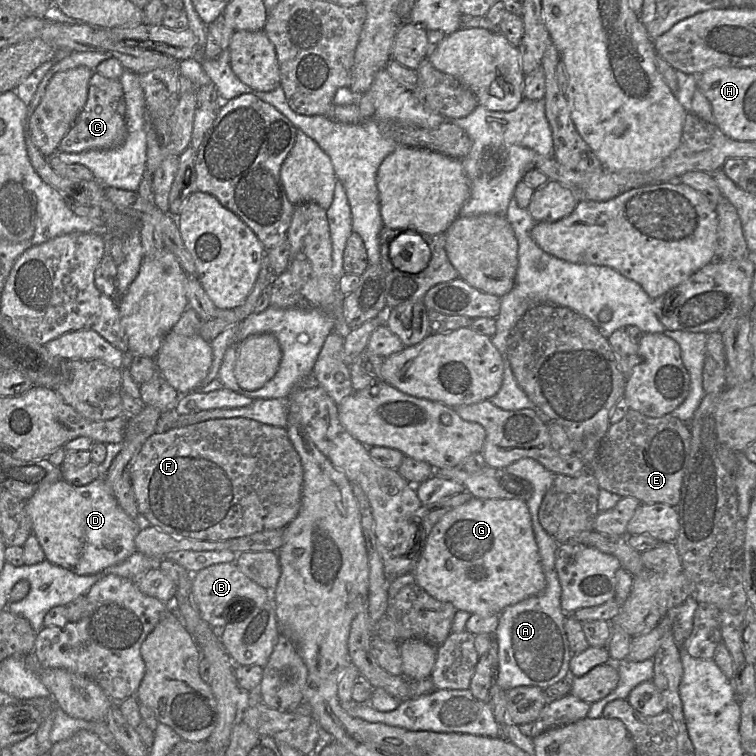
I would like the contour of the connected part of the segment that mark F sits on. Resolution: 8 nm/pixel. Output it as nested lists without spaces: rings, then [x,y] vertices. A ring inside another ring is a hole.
[[[245,417],[209,419],[199,423],[155,433],[142,447],[131,470],[138,512],[163,532],[199,541],[220,541],[251,535],[264,530],[285,528],[298,514],[301,504],[303,469],[300,457],[285,428],[260,423]]]

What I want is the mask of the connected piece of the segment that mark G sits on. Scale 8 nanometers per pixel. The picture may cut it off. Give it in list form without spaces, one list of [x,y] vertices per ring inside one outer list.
[[[472,497],[468,502],[454,508],[445,514],[432,528],[426,537],[425,544],[417,558],[411,572],[414,575],[415,583],[422,587],[430,596],[438,601],[449,602],[457,610],[478,614],[488,617],[494,614],[499,615],[506,607],[517,604],[531,596],[542,592],[546,586],[538,546],[535,540],[532,520],[527,503],[519,499],[480,499]]]

